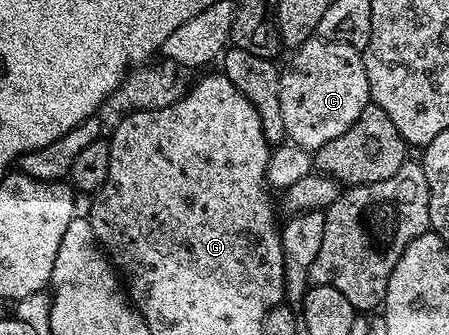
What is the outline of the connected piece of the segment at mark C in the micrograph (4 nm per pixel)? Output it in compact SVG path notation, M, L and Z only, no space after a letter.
M321 36L309 38L306 43L294 50L291 66L281 73L281 119L285 119L287 141L299 145L302 149L314 151L325 147L329 139L337 139L337 135L345 135L353 123L365 111L371 101L369 79L365 75L365 63L360 50L340 41L330 41Z

